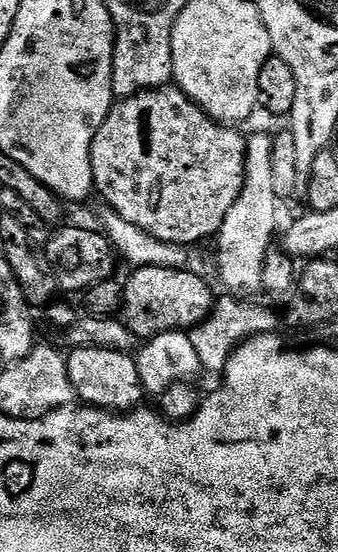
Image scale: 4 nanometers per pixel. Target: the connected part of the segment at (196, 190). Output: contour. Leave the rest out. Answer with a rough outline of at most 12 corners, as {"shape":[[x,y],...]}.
{"shape":[[176,88],[122,98],[96,193],[155,240],[211,239],[246,135]]}

